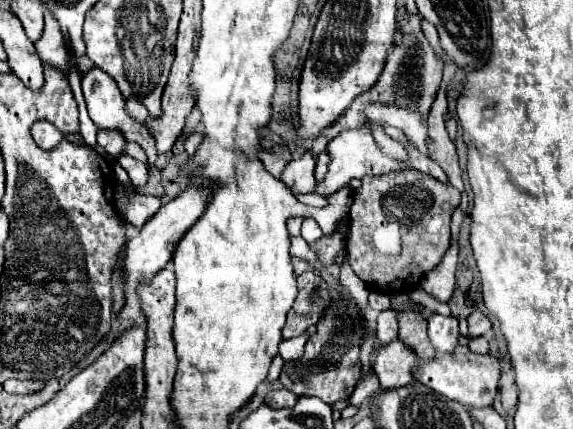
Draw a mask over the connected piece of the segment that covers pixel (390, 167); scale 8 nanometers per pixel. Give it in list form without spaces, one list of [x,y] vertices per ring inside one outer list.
[[[360,125],[356,129],[346,129],[338,137],[334,137],[328,143],[328,153],[332,155],[332,163],[328,165],[328,175],[322,183],[318,183],[318,187],[314,191],[322,197],[330,197],[336,189],[348,185],[350,179],[354,179],[354,177],[362,179],[366,175],[382,175],[382,173],[402,171],[402,169],[416,169],[416,171],[432,175],[438,181],[444,181],[444,183],[448,181],[442,167],[436,161],[428,159],[426,155],[418,155],[418,151],[414,151],[414,147],[410,147],[410,159],[408,161],[396,161],[396,159],[390,159],[388,155],[382,155],[382,149],[378,147],[378,143],[374,143],[374,135],[370,135],[370,127],[364,127],[364,125]]]

